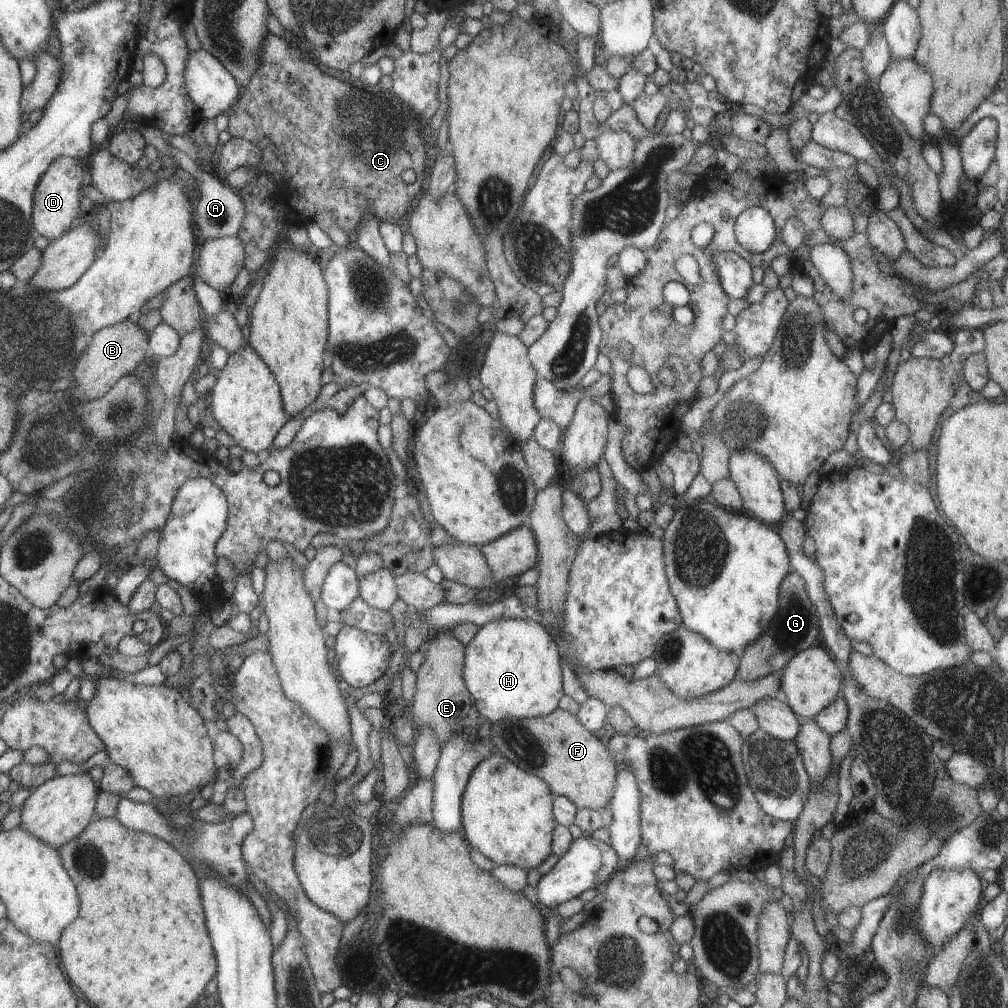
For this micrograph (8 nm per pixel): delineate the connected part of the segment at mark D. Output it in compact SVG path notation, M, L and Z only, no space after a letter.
M57 156L36 183L32 198L32 226L38 235L48 242L57 240L72 226L79 214L79 205L82 199L78 190L81 188L84 168L77 159L65 156Z

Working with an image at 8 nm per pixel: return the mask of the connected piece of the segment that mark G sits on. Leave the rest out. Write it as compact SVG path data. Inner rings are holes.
M790 570L785 580L781 580L779 584L779 610L775 612L771 624L765 628L763 636L759 636L751 646L744 648L743 656L738 662L737 678L749 682L769 673L778 673L790 658L812 647L817 636L819 628L815 608L805 592L801 576Z

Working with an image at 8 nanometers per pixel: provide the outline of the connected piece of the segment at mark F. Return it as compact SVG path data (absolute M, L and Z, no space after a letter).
M557 708L551 714L536 718L519 718L497 720L489 724L491 726L491 746L509 762L515 764L517 768L530 773L543 780L549 791L555 796L563 796L575 804L576 809L599 810L605 808L611 801L611 796L615 788L616 766L611 759L606 746L601 740L597 740L591 732L588 732L577 721L576 716L569 712Z

